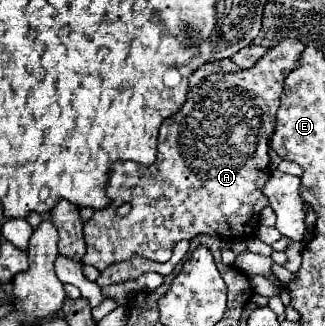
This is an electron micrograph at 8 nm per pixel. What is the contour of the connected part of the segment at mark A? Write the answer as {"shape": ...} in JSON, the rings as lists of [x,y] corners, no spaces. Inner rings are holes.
{"shape":[[[284,40],[270,48],[256,66],[232,74],[212,74],[202,80],[200,86],[190,88],[188,100],[174,116],[162,122],[158,138],[158,160],[152,166],[138,166],[134,162],[112,164],[108,196],[112,204],[104,210],[96,210],[94,216],[84,224],[86,256],[82,264],[90,264],[100,272],[116,262],[124,262],[132,256],[142,256],[154,262],[166,262],[172,256],[172,248],[182,238],[194,238],[198,234],[210,234],[216,238],[242,238],[254,236],[260,220],[262,208],[268,206],[266,196],[262,196],[262,184],[270,176],[268,168],[268,144],[274,128],[274,116],[280,106],[280,94],[288,72],[300,66],[300,56],[304,52],[300,40]],[[130,204],[126,216],[118,216],[116,208]]]}

